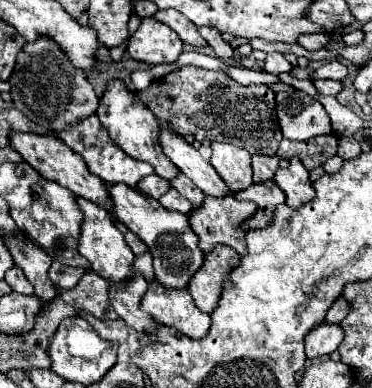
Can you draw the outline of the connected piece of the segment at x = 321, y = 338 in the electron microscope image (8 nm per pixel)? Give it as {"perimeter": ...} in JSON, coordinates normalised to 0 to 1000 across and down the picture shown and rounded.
{"perimeter":[[[868,827],[868,832],[858,832],[858,843],[841,843],[831,853],[831,863],[820,874],[820,915],[831,925],[884,915],[911,894],[917,879],[922,879],[917,843],[906,832]]]}

